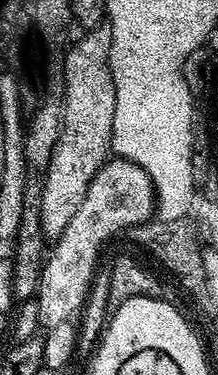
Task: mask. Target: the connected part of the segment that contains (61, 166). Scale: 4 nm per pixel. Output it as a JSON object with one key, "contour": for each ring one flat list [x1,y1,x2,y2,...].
{"contour":[[104,22,88,31,87,40,71,52,67,69,61,81,61,123,57,146,49,162,49,170,43,175,41,190,41,230,44,241,54,242,65,234,65,226,81,206,89,182,102,164,107,163,111,152,113,134,113,110,117,106,117,94,113,86,113,74,109,66,111,26]]}

